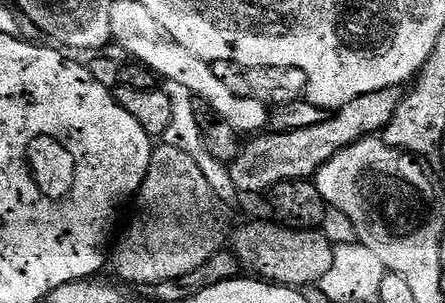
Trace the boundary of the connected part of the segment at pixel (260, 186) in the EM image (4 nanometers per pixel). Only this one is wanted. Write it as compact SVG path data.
M401 88L375 90L375 94L363 94L355 98L355 102L347 102L347 106L336 109L326 115L319 126L307 126L307 130L291 130L290 132L266 131L257 134L253 140L242 147L238 156L228 165L238 193L262 192L268 193L275 185L288 180L308 180L316 177L317 171L339 150L351 146L360 140L368 140L384 133L391 122L395 110L401 104L403 92Z

